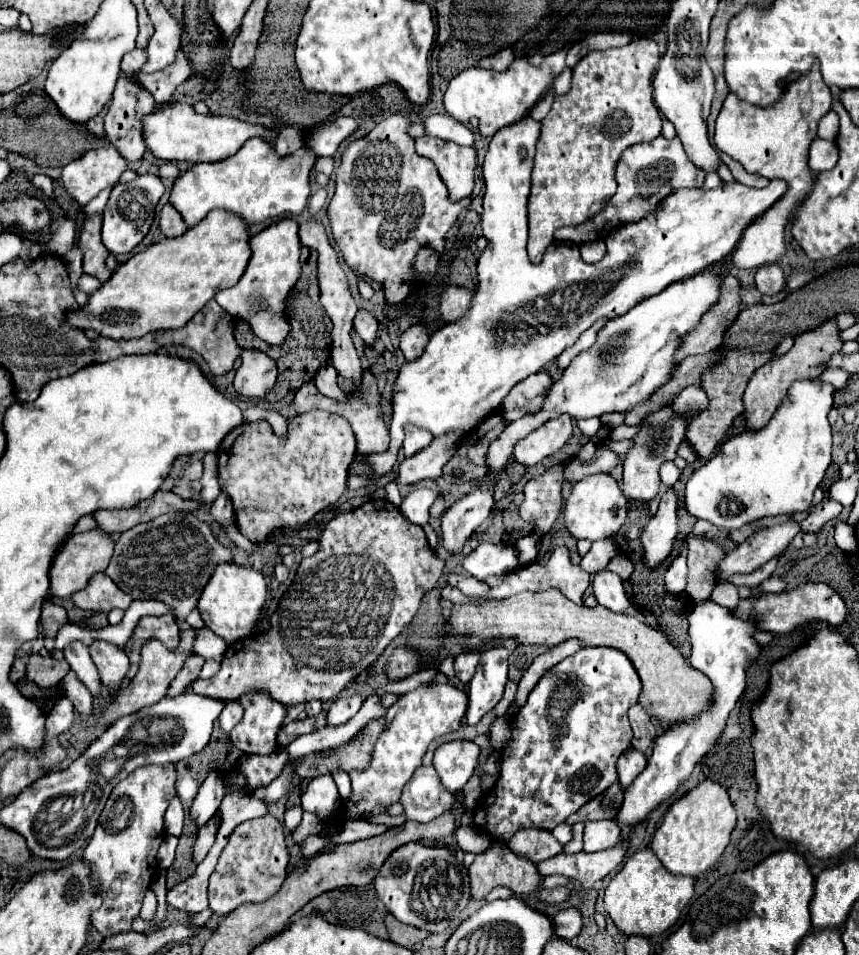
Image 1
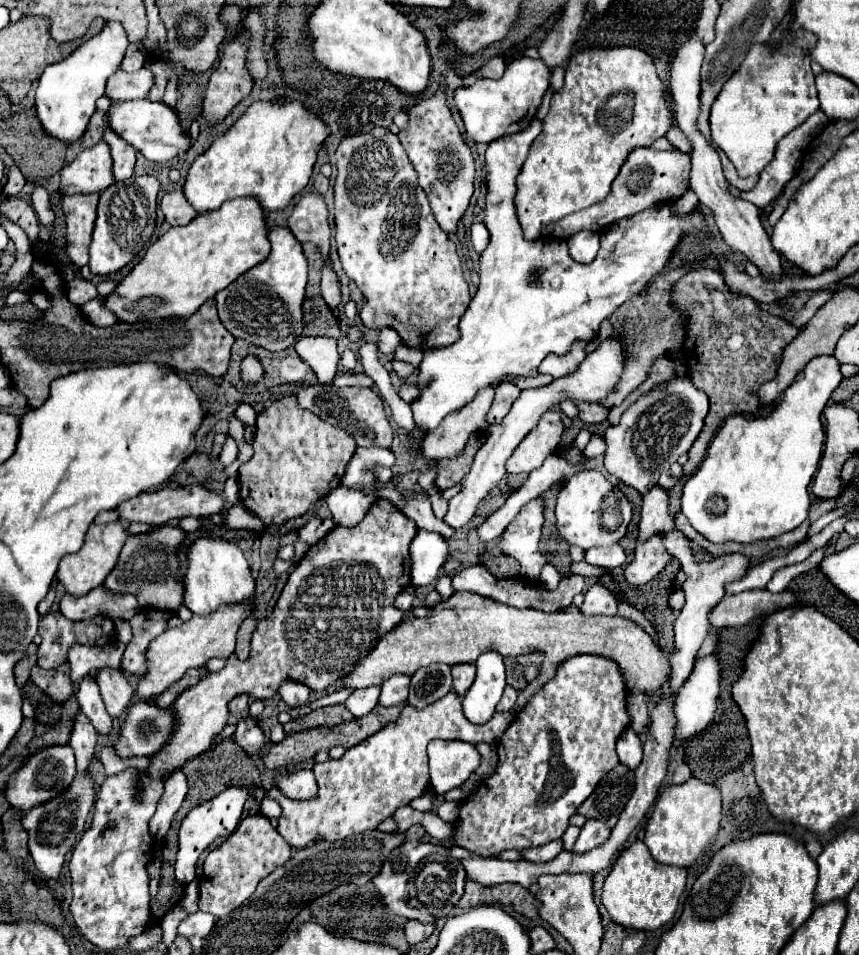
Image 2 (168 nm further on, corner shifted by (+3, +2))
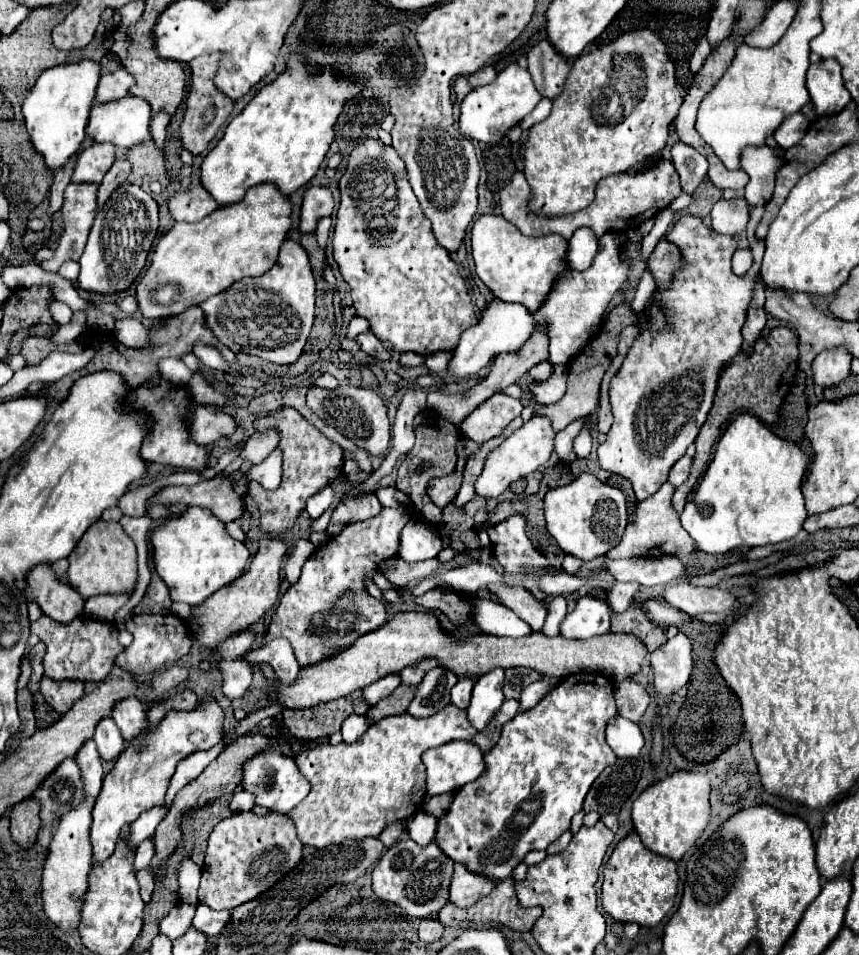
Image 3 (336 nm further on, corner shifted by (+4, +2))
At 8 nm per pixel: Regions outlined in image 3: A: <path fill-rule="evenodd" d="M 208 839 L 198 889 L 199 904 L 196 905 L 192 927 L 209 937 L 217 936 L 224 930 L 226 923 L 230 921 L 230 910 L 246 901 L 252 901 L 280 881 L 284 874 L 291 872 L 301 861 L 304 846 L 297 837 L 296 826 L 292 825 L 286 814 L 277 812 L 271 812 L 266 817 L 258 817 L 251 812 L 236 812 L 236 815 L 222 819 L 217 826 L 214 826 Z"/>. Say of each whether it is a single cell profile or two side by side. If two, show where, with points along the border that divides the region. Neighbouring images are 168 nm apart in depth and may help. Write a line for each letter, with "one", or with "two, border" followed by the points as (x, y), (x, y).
A: two, border (199, 903), (203, 902), (214, 909), (229, 910)

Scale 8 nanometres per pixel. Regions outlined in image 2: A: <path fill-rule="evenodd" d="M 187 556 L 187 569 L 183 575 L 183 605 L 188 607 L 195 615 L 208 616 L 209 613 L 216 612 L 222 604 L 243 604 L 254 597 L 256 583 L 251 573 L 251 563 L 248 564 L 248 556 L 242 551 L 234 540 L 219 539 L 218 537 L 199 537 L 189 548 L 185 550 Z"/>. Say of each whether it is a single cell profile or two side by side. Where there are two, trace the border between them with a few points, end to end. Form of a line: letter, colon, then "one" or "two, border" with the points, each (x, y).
A: one

